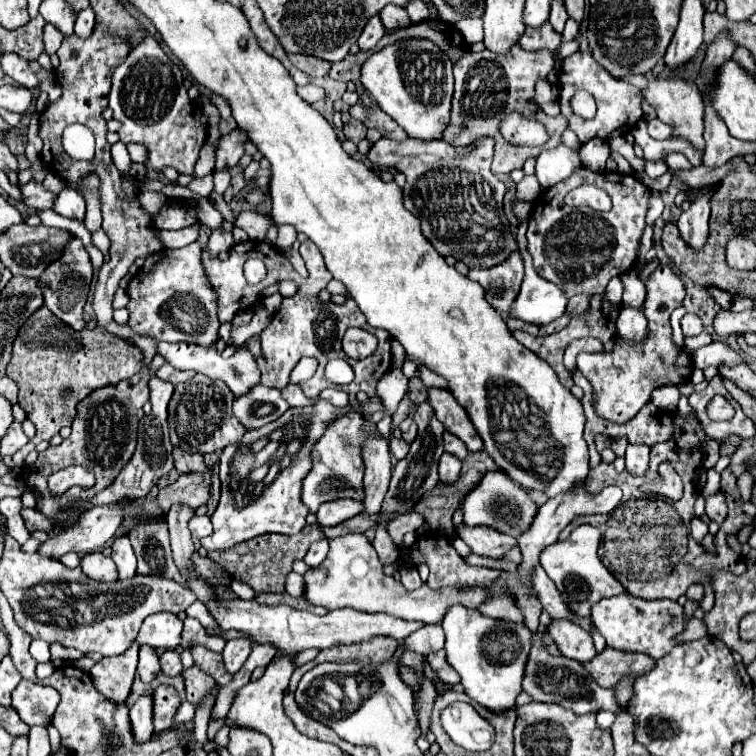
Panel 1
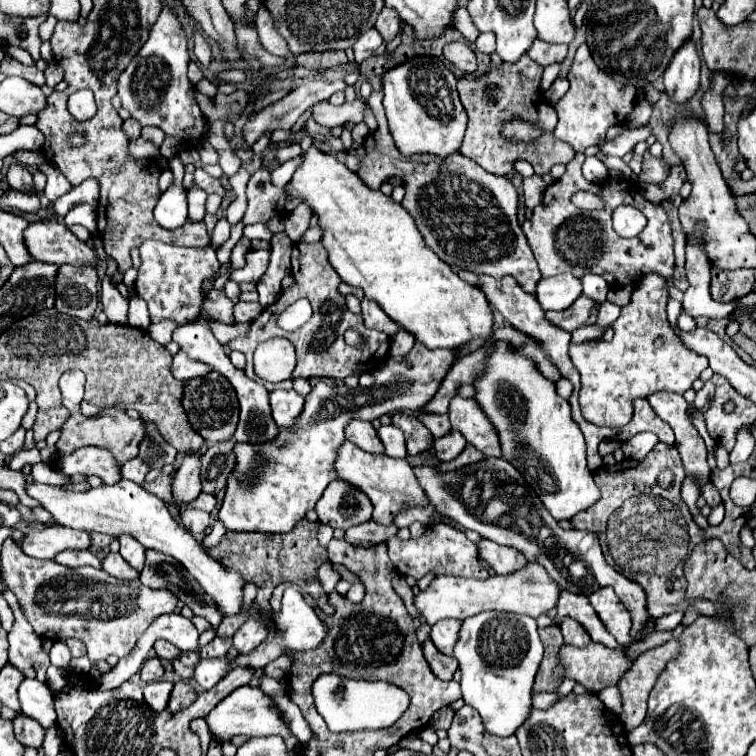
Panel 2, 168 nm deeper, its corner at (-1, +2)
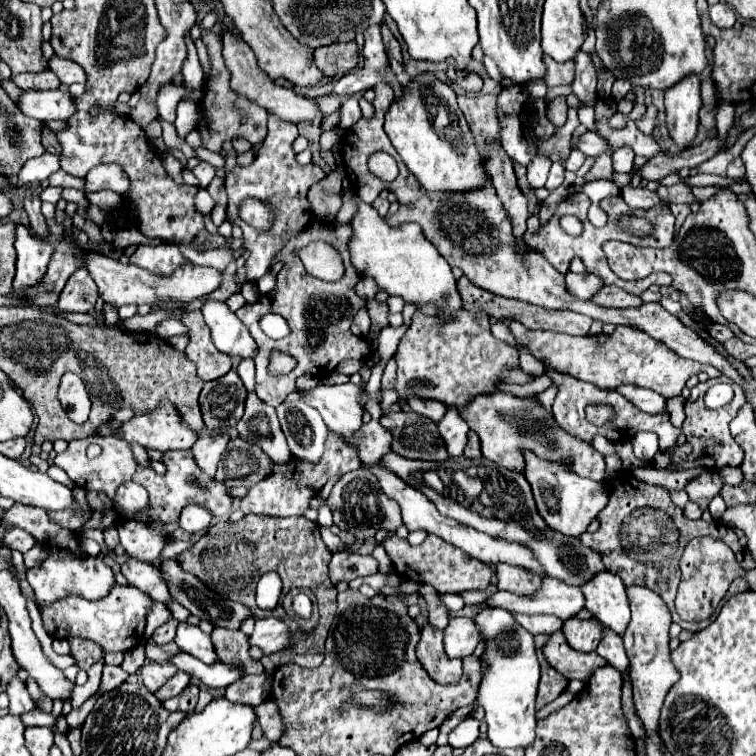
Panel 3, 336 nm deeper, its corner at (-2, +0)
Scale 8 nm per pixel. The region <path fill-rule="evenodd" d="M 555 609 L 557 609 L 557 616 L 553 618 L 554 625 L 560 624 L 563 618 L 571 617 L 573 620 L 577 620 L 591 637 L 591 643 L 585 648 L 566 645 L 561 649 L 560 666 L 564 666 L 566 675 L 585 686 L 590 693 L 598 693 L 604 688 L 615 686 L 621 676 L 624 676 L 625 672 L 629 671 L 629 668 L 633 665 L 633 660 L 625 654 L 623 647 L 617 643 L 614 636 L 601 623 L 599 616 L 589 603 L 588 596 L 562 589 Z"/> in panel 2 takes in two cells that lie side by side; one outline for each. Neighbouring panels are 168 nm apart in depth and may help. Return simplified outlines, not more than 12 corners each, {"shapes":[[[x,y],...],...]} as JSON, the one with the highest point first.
{"shapes":[[[562,589],[554,625],[571,617],[591,641],[621,648],[588,596]],[[563,646],[560,666],[590,693],[615,686],[633,660],[623,647]]]}

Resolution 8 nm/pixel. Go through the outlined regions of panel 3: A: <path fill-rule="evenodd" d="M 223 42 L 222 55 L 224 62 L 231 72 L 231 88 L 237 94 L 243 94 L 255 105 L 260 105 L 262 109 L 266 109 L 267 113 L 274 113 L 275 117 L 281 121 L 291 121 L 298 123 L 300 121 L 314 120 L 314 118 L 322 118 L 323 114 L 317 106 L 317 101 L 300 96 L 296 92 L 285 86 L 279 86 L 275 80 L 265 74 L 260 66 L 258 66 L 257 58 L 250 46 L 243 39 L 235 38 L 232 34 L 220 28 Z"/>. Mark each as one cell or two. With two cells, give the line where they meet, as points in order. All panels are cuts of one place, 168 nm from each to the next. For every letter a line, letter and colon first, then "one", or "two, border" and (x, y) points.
A: one

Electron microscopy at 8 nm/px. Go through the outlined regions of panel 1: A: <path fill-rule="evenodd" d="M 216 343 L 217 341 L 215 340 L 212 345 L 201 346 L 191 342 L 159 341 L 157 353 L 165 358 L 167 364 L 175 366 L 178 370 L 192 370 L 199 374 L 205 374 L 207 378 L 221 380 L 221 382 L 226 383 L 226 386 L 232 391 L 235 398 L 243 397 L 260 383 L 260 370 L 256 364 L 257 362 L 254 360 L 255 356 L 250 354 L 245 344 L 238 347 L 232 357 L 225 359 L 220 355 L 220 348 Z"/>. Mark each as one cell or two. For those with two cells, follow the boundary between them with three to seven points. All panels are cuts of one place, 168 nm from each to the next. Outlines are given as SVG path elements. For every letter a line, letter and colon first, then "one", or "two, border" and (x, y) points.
A: one

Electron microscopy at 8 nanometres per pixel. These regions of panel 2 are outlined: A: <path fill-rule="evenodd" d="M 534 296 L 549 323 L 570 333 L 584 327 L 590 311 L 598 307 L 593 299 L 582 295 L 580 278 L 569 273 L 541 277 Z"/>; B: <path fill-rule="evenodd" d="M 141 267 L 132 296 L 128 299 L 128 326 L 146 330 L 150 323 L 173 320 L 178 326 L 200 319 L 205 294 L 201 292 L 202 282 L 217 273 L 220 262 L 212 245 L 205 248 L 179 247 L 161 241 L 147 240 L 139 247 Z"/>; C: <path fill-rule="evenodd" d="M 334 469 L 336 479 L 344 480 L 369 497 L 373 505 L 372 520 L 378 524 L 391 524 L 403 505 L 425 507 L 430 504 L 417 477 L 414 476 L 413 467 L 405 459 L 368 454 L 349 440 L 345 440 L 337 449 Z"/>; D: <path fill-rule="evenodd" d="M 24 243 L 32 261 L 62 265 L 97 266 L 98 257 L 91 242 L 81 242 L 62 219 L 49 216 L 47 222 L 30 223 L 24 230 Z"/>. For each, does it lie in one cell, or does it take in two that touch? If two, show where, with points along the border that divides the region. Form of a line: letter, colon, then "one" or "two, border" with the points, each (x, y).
A: two, border (581, 295), (564, 309), (548, 310), (546, 312)
B: two, border (133, 292), (146, 303), (150, 322)
C: one
D: one

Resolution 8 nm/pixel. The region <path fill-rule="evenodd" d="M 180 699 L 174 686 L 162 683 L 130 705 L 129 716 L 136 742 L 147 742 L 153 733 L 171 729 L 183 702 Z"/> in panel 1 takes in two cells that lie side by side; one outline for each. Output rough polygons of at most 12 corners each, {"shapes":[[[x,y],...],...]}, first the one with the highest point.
{"shapes":[[[162,683],[150,692],[154,734],[171,729],[182,705],[177,690]],[[152,694],[129,707],[136,742],[153,736]]]}

